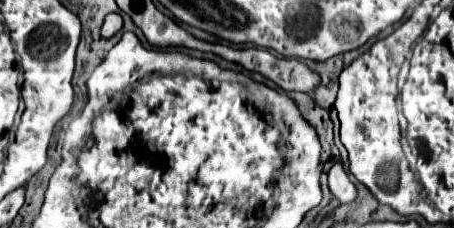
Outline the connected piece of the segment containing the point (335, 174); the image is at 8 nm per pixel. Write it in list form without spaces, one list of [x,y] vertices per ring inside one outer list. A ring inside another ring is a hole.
[[[341,160],[333,162],[331,170],[329,170],[329,188],[331,188],[331,194],[341,202],[341,204],[349,204],[355,200],[357,196],[357,190],[355,190],[355,184],[351,182],[347,170],[343,168]]]

